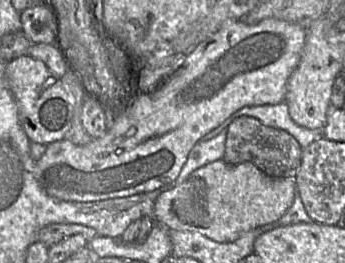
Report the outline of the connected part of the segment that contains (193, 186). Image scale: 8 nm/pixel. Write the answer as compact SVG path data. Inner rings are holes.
M219 159L192 172L182 184L163 191L155 201L153 218L169 229L197 232L219 243L234 242L250 230L280 219L294 201L295 187L295 177L271 177L251 162L232 165Z

